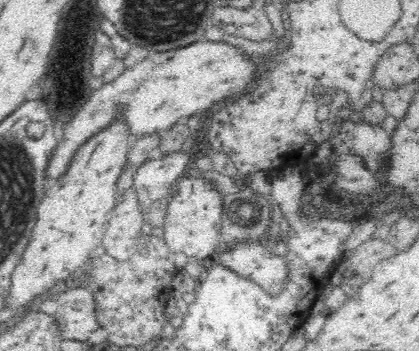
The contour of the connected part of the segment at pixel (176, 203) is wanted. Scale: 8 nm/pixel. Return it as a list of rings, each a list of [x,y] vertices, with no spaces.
[[[182,176],[177,180],[174,193],[170,196],[168,214],[164,220],[164,238],[172,252],[184,252],[188,256],[206,258],[220,244],[220,232],[224,206],[223,196],[212,181],[193,176]]]

